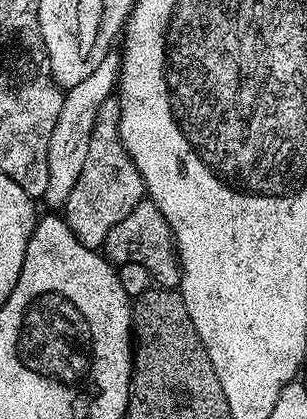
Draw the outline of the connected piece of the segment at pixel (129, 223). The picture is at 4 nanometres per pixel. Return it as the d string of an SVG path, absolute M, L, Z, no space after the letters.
M144 198L137 206L133 206L133 210L129 210L129 214L125 214L125 218L121 218L121 222L113 226L113 230L109 230L101 252L116 266L125 262L138 262L140 266L145 266L156 285L172 290L180 287L183 270L179 266L175 236L171 232L169 222L165 222L165 214L157 210L150 198Z

